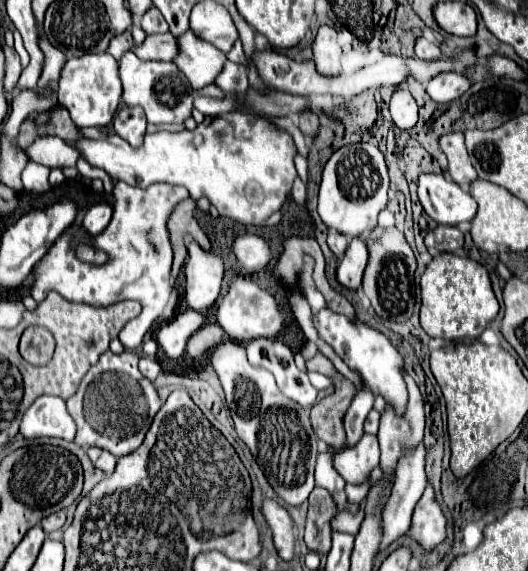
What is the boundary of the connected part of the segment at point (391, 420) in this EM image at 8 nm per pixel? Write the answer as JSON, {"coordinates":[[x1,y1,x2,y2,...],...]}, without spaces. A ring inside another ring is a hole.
{"coordinates":[[411,377,407,379,407,389,409,389,407,413,403,417,397,417,387,405,387,411,381,415,377,437,381,447,381,467,385,473,395,471,403,447,413,447,423,439,423,429,425,429,423,397]]}

